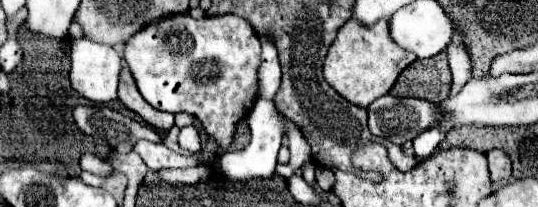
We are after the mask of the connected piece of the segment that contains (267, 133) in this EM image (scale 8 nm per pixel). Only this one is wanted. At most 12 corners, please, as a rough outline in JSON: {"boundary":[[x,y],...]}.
{"boundary":[[271,100],[247,114],[251,142],[215,170],[229,182],[271,178],[285,124]]}

